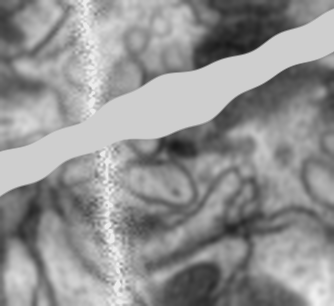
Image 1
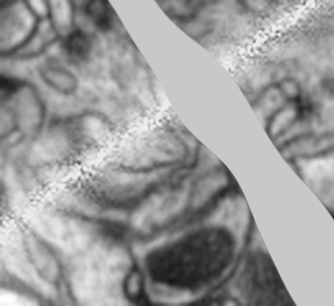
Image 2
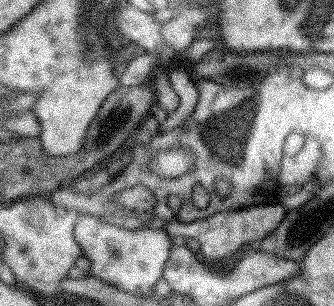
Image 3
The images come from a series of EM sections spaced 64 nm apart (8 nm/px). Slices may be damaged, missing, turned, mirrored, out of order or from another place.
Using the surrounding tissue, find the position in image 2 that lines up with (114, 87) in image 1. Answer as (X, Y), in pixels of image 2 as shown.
(117, 115)

